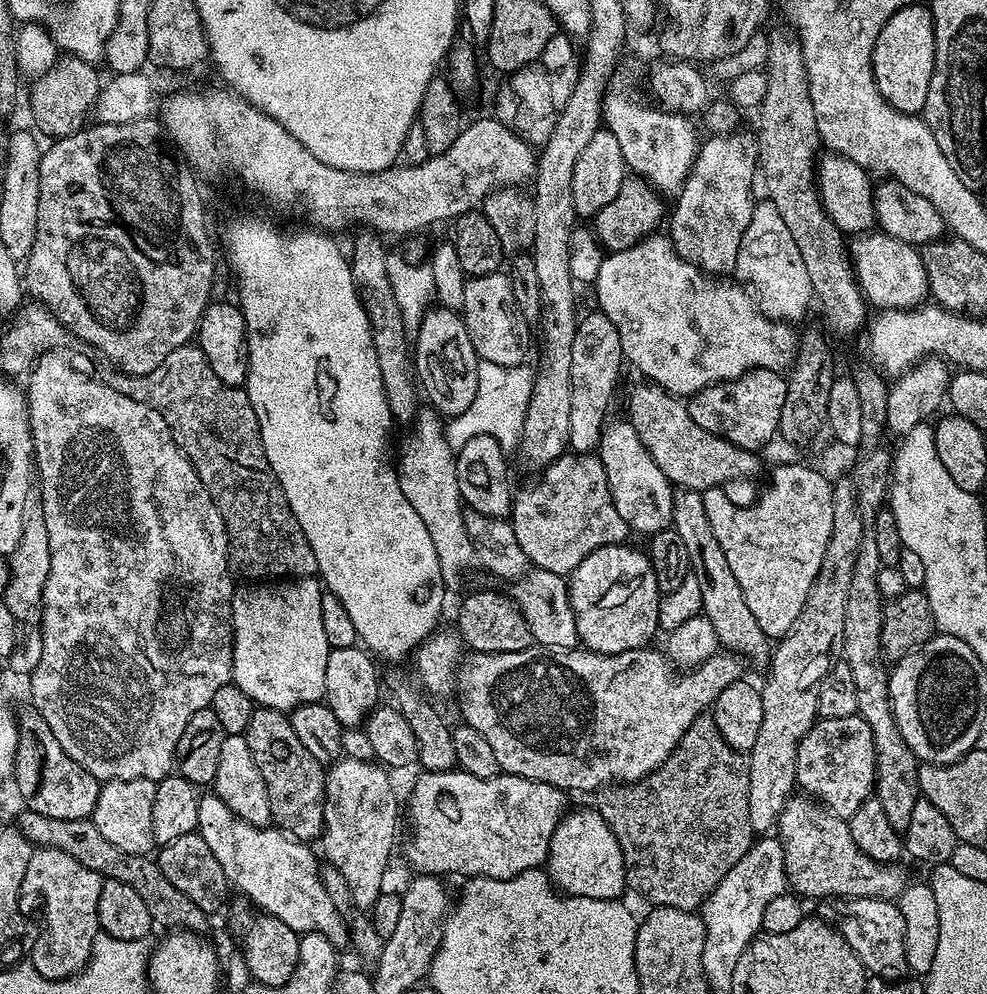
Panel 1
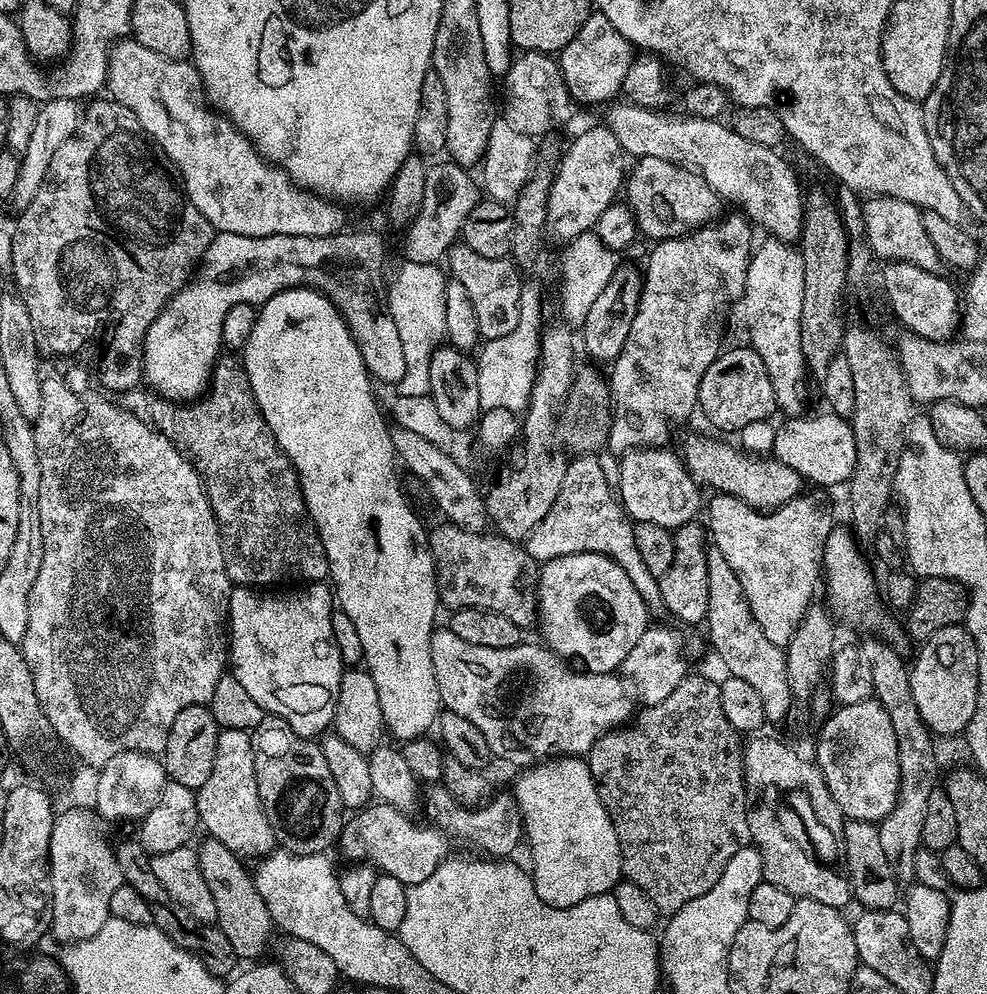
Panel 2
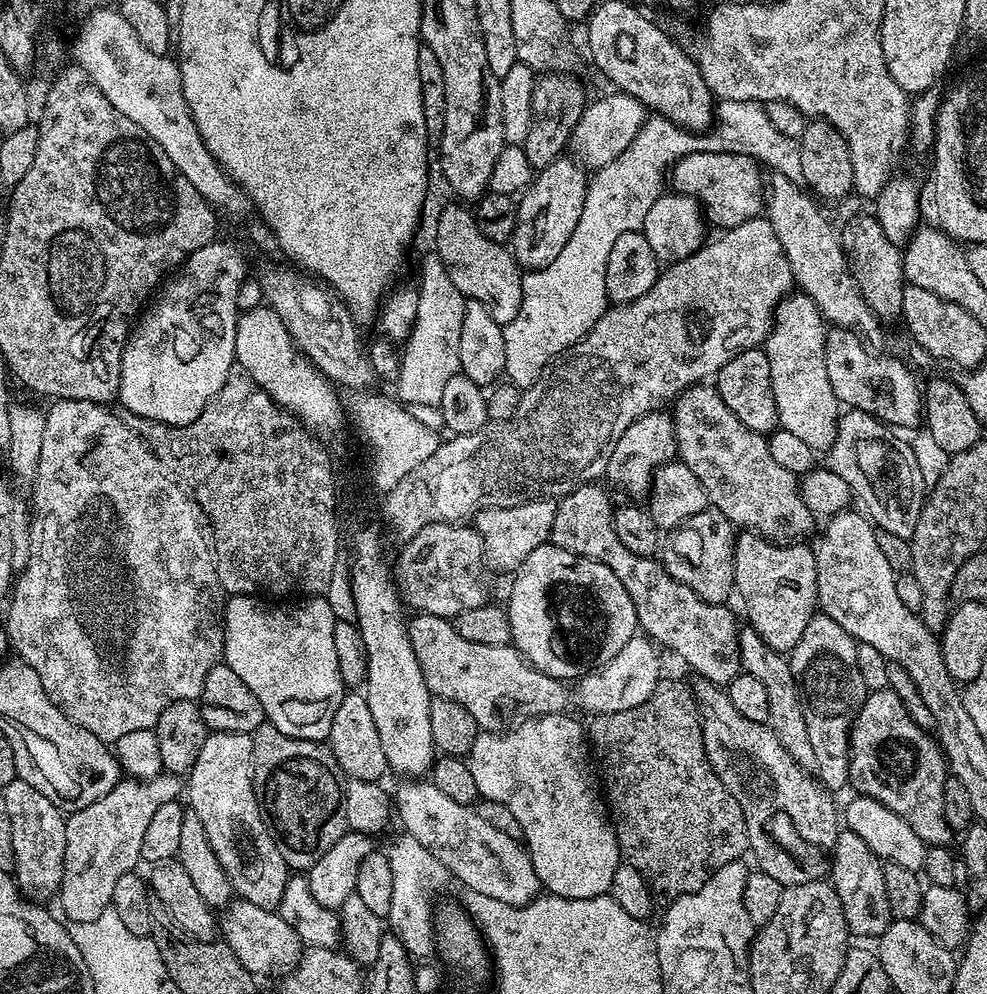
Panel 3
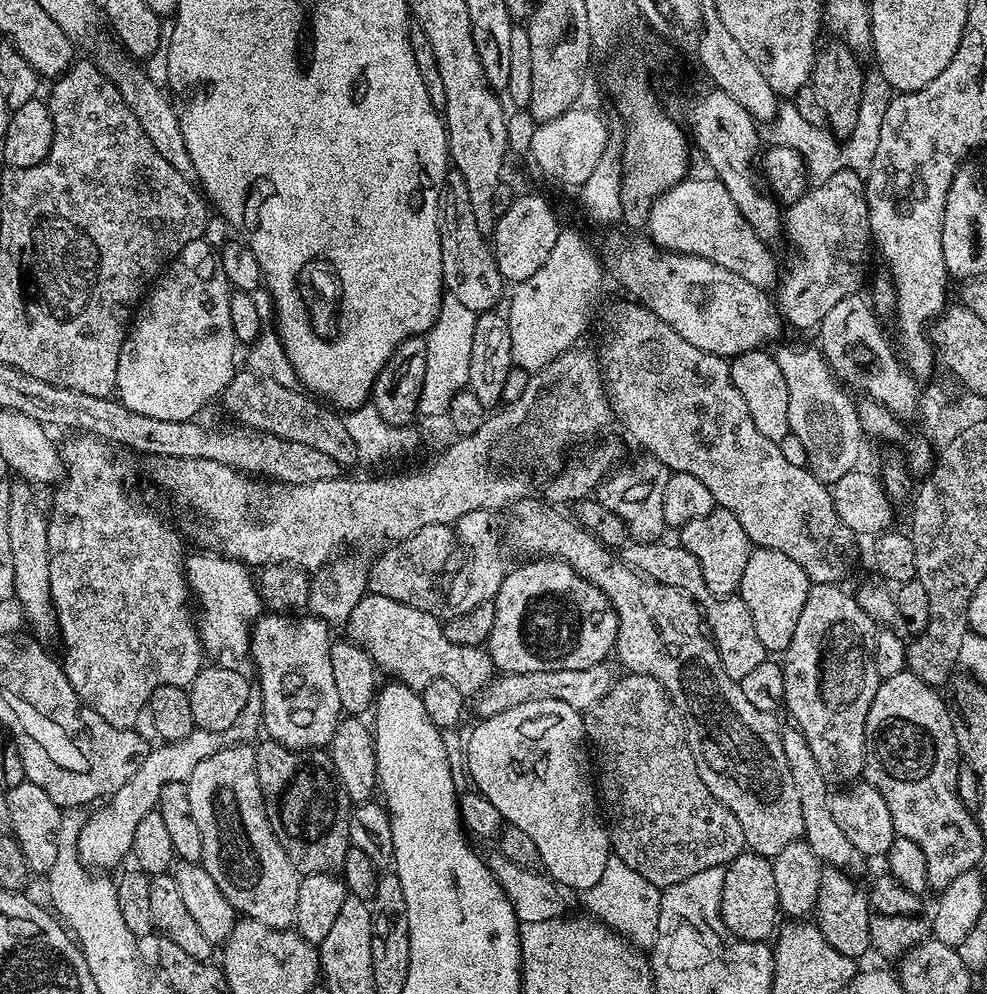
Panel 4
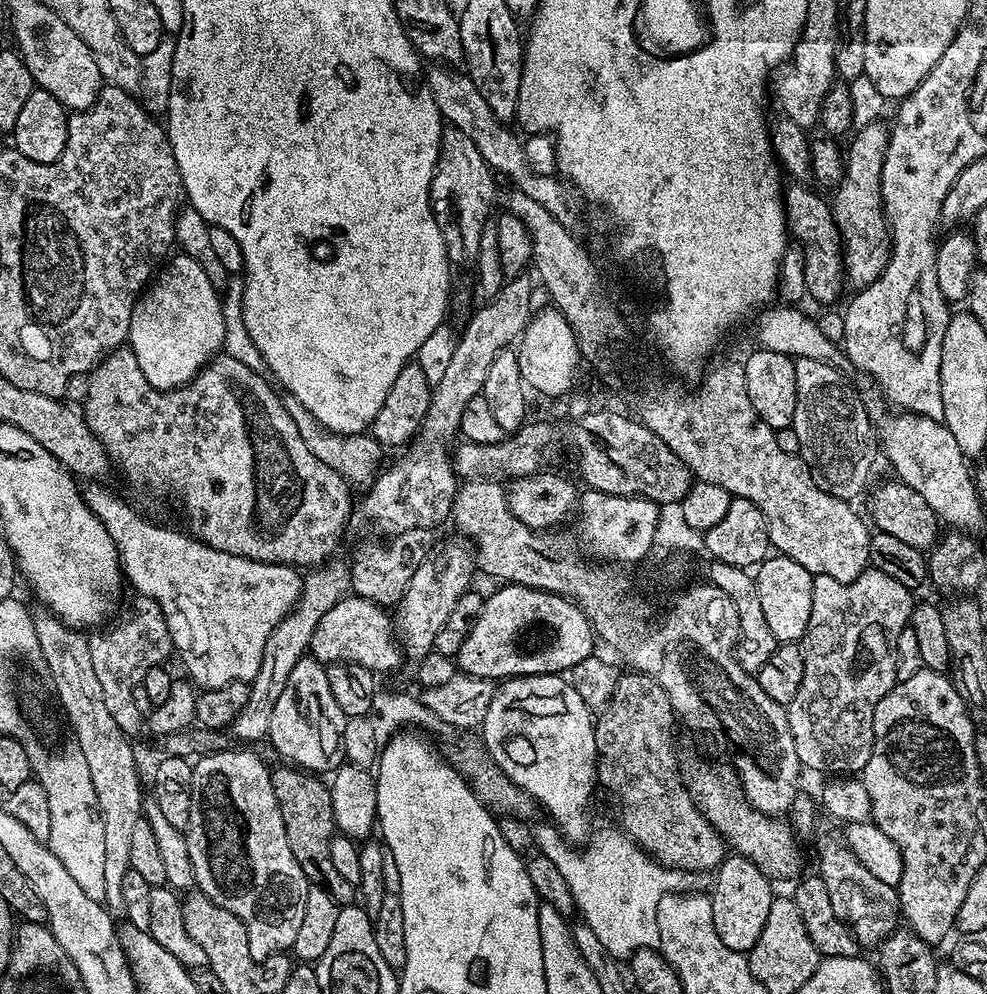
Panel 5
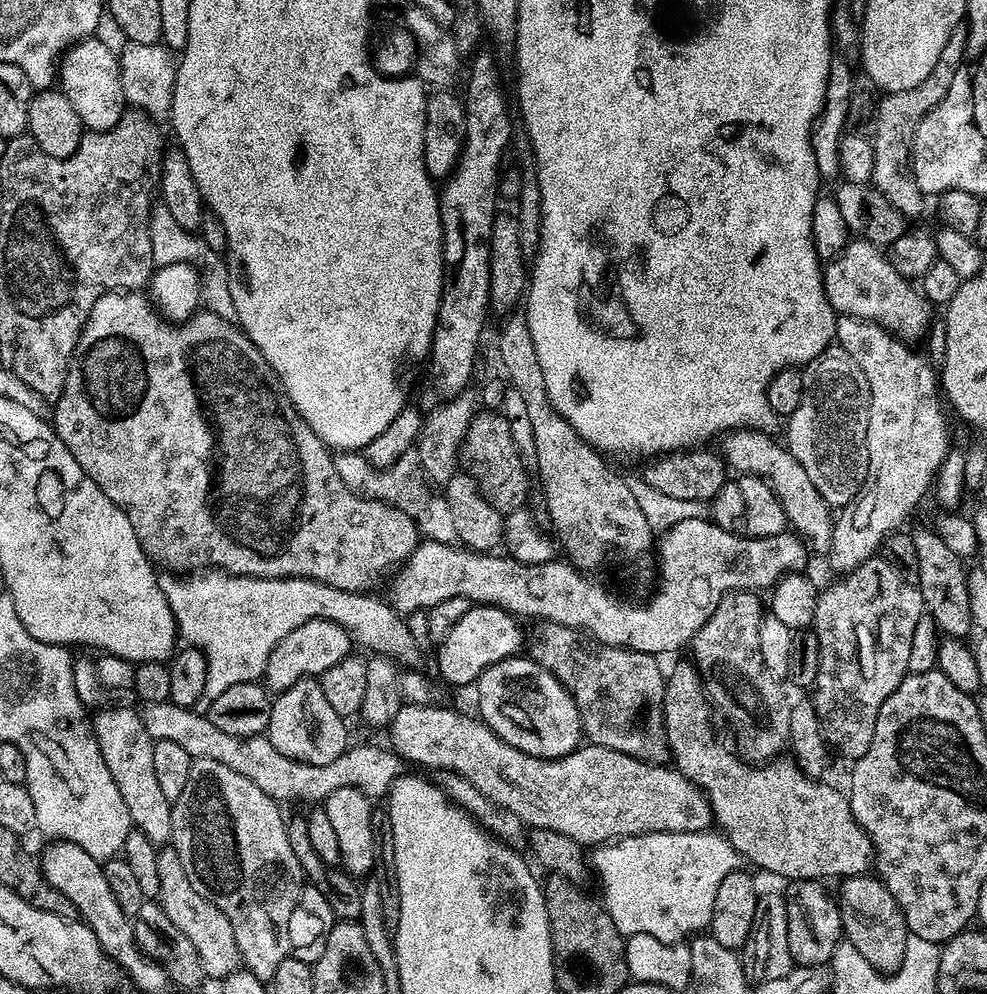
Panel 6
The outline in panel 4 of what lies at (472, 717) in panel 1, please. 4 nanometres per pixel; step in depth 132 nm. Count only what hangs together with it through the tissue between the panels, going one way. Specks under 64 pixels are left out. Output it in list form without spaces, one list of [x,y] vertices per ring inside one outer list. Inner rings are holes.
[[[366,594],[346,621],[346,636],[370,654],[381,673],[389,672],[392,675],[389,677],[410,686],[415,692],[430,686],[434,678],[446,678],[446,682],[454,682],[465,697],[475,697],[494,675],[491,658],[483,647],[458,646],[458,642],[450,642],[443,623],[439,619],[436,621],[432,614],[426,608],[394,602],[394,598]]]

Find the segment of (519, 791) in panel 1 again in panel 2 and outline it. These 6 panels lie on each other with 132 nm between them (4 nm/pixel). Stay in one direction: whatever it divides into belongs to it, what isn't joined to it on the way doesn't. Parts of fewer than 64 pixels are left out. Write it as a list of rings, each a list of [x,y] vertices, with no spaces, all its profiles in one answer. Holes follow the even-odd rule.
[[[441,786],[429,788],[432,789],[428,792],[428,816],[441,829],[411,820],[407,811],[394,805],[373,803],[357,814],[349,815],[340,830],[338,848],[344,851],[348,862],[371,862],[383,875],[393,876],[398,878],[398,882],[411,886],[426,882],[426,878],[430,878],[430,874],[434,874],[434,870],[449,855],[448,836],[469,840],[480,851],[477,853],[492,858],[511,857],[511,852],[519,844],[521,847],[525,839],[524,820],[520,817],[515,795],[493,795],[479,807],[468,807],[459,804]]]

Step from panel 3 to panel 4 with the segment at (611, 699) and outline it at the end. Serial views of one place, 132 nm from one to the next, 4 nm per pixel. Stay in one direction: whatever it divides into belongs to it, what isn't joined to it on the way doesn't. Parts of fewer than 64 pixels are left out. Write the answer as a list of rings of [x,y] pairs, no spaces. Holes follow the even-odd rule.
[[[602,663],[590,666],[590,670],[530,670],[526,674],[505,672],[493,675],[487,686],[474,697],[477,717],[502,714],[502,710],[510,710],[510,706],[522,706],[522,702],[538,698],[558,698],[560,702],[570,702],[570,706],[587,710],[612,688],[614,675],[608,667],[607,663]]]

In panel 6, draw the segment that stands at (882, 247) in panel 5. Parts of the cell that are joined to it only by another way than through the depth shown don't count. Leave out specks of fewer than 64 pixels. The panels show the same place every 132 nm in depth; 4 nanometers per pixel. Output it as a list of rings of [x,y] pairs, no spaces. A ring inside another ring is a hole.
[[[963,23],[954,26],[946,46],[942,46],[942,54],[930,70],[930,78],[918,82],[911,90],[898,90],[879,97],[874,117],[874,127],[870,132],[872,149],[874,150],[874,174],[871,183],[882,195],[895,206],[906,218],[916,216],[924,208],[925,193],[916,185],[912,173],[912,139],[918,130],[918,122],[946,98],[946,90],[950,90],[950,82],[954,82],[954,74],[958,74],[958,66],[962,66],[962,58],[968,45],[968,30]]]

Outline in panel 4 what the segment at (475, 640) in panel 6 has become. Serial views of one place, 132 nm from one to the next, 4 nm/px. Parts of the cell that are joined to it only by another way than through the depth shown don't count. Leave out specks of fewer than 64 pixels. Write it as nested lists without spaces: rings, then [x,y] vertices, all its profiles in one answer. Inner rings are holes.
[[[532,558],[521,568],[513,567],[494,601],[494,630],[486,651],[497,673],[526,674],[530,670],[590,670],[613,655],[618,638],[618,614],[598,586],[583,580],[569,564],[551,558]]]

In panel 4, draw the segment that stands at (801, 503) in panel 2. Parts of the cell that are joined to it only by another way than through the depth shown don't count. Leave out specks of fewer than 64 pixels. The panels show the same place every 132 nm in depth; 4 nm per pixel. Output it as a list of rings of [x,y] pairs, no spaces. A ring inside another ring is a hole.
[[[753,547],[746,562],[746,571],[742,574],[738,595],[742,602],[746,602],[750,618],[754,618],[754,630],[758,633],[765,653],[783,654],[787,650],[798,616],[806,604],[809,587],[806,570],[802,570],[794,558],[786,558],[786,554],[778,550]]]

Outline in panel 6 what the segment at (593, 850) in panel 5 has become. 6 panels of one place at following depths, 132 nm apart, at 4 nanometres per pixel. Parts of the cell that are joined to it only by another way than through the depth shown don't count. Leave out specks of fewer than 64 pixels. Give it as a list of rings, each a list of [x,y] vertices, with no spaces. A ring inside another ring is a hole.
[[[716,830],[651,832],[641,836],[623,836],[620,840],[599,845],[593,852],[596,853],[590,856],[590,868],[594,876],[596,872],[596,880],[600,883],[604,908],[620,934],[625,938],[634,934],[654,934],[658,942],[667,944],[681,943],[685,938],[711,925],[718,886],[722,886],[722,880],[728,874],[739,872],[742,868],[740,852],[734,850],[728,839]]]

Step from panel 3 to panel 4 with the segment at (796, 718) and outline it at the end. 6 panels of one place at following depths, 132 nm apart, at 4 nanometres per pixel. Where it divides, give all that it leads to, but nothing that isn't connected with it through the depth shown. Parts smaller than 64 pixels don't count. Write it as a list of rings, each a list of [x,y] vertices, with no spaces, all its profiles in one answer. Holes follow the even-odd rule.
[[[788,726],[781,731],[780,737],[782,754],[786,754],[786,766],[790,766],[790,774],[794,778],[794,786],[802,802],[803,839],[807,840],[810,850],[814,850],[814,854],[825,865],[852,870],[856,863],[861,863],[860,851],[854,846],[854,842],[850,842],[850,838],[846,838],[846,834],[842,834],[838,822],[834,822],[830,785],[822,774],[809,743],[806,742],[806,734],[802,734],[800,728]]]

